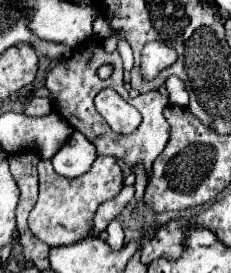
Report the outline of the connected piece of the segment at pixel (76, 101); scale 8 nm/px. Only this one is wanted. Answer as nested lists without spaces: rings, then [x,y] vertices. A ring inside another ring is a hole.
[[[88,39],[92,43],[76,49],[76,55],[72,55],[70,59],[64,59],[60,63],[56,63],[56,67],[48,73],[46,77],[46,87],[52,93],[52,101],[54,101],[54,111],[60,113],[76,131],[80,131],[88,141],[92,141],[98,149],[98,155],[112,155],[124,163],[128,163],[130,167],[142,167],[146,171],[146,175],[152,175],[152,163],[156,161],[156,157],[164,151],[168,139],[170,139],[170,131],[168,131],[168,121],[164,119],[162,111],[168,105],[168,97],[160,95],[158,91],[150,91],[146,95],[134,97],[130,99],[128,91],[124,89],[122,83],[122,59],[120,53],[106,53],[102,49],[102,45],[98,43],[98,39]],[[100,65],[112,65],[114,71],[108,79],[100,79],[98,77],[98,67]],[[104,87],[112,87],[116,89],[124,101],[128,101],[132,107],[136,107],[142,113],[142,125],[132,133],[132,135],[116,135],[108,123],[102,117],[96,117],[96,107],[94,107],[94,97],[98,95],[98,91],[102,91]]]

